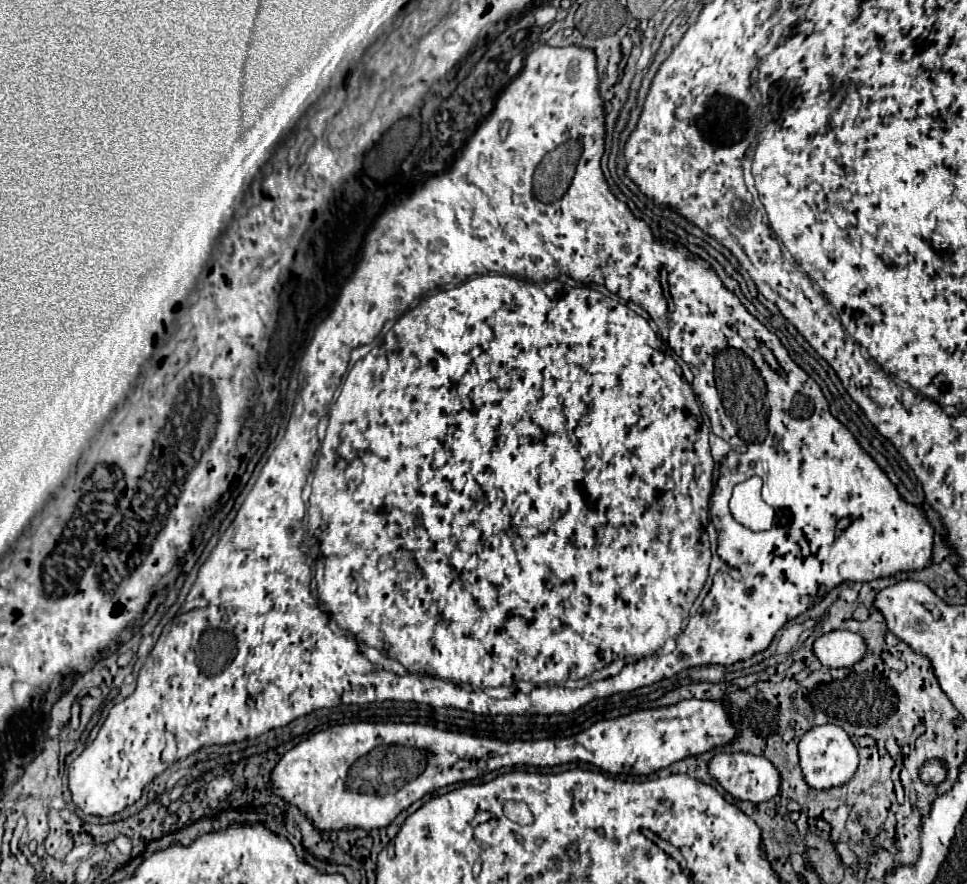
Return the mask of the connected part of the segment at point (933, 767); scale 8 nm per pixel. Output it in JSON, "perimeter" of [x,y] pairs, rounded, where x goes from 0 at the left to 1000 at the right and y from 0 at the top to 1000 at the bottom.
{"perimeter":[[[959,861],[954,872],[952,872],[952,881],[957,886],[971,886],[977,881],[977,870],[973,865],[973,861]]]}

